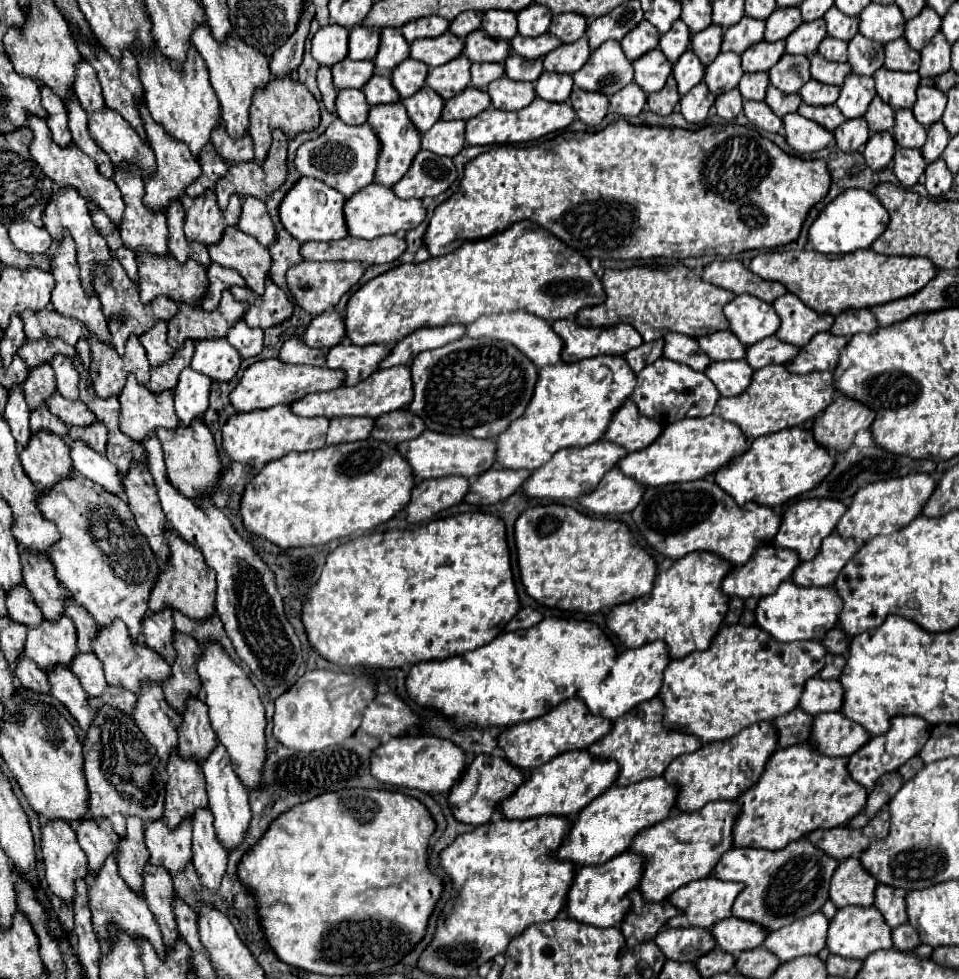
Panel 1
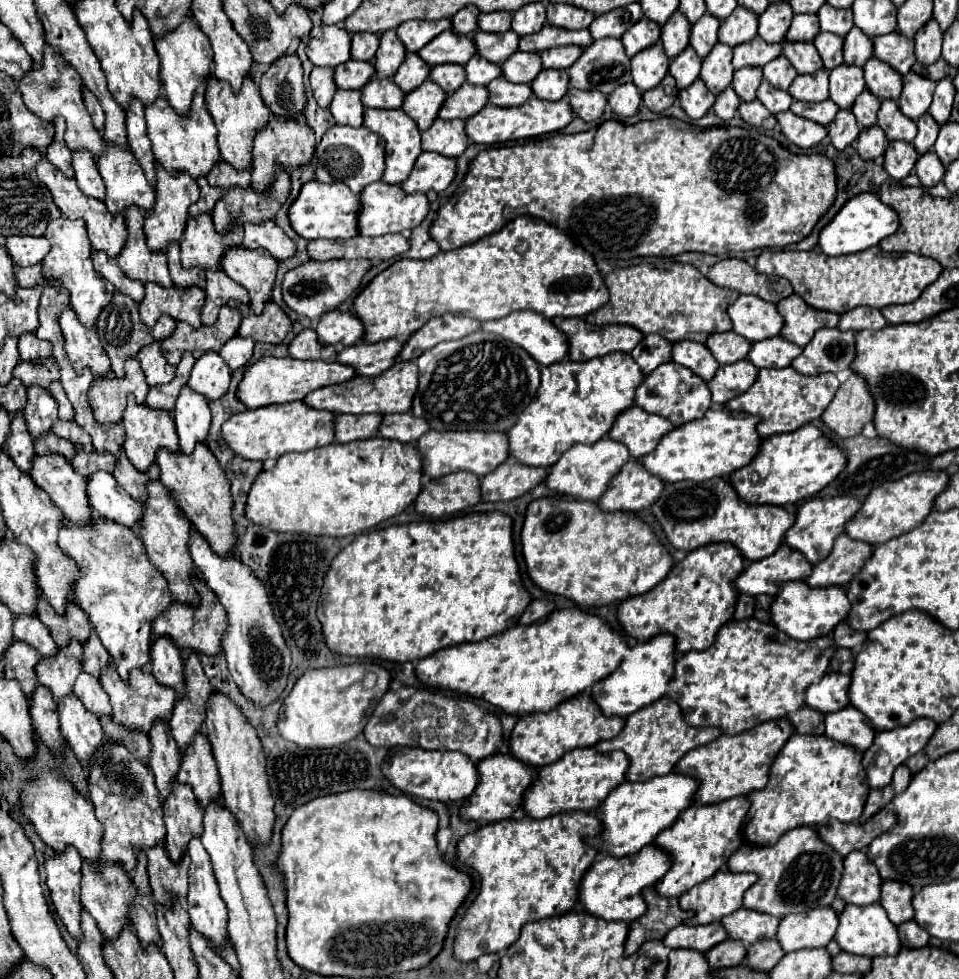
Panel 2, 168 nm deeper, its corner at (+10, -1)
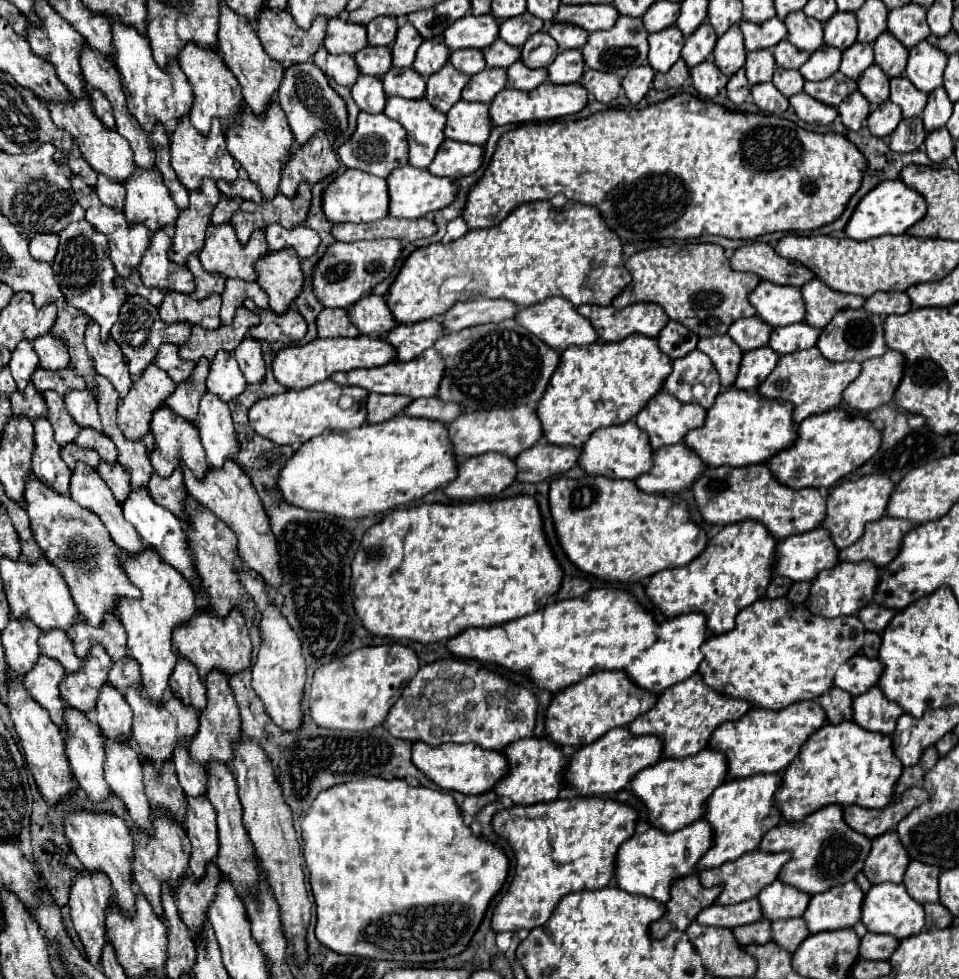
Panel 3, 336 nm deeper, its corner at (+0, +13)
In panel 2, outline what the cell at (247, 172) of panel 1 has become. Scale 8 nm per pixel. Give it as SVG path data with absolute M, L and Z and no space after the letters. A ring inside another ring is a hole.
M281 164L275 166L273 184L263 192L251 186L229 188L213 208L211 216L215 222L215 230L225 232L229 230L229 226L241 224L245 220L257 222L257 220L275 218L279 206L287 200L289 190L291 190L291 180L289 180L287 170Z

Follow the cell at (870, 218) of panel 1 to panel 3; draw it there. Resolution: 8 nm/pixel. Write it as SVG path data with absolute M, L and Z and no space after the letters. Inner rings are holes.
M887 180L873 188L867 196L863 196L845 228L845 234L853 240L869 240L883 234L905 234L907 228L919 222L925 214L927 202L917 190L907 188L907 184L901 180Z

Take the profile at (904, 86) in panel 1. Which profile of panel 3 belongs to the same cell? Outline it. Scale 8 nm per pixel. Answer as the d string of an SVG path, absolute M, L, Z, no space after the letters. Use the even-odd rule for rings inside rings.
M885 30L885 34L873 42L873 52L875 64L879 64L889 78L903 76L909 50L889 30Z

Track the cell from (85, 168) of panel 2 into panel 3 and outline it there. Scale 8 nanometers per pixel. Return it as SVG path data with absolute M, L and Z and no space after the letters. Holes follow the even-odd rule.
M99 174L97 194L99 194L99 198L101 198L101 202L105 206L111 206L113 210L123 210L123 204L125 204L125 186L115 186L115 182L107 182L107 178L103 178Z

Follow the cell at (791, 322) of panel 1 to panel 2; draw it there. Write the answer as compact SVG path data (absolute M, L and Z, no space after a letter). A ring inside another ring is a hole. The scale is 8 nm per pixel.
M791 294L789 298L783 298L777 304L779 314L783 316L785 324L781 328L781 336L797 346L805 346L815 330L819 328L835 328L839 314L831 314L831 312L821 312L821 310L813 310L809 308L801 296Z

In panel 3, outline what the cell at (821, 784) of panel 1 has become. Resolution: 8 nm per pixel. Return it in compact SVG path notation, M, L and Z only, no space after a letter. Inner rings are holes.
M855 722L827 724L819 728L801 746L799 756L783 774L783 784L775 794L775 802L787 822L803 820L807 814L829 804L851 804L883 810L903 772L903 764L893 752L889 734L863 730Z

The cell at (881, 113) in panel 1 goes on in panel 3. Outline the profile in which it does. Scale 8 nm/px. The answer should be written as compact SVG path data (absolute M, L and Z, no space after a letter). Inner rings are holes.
M873 64L869 66L857 80L859 92L871 102L871 106L879 106L889 98L889 78L885 72Z

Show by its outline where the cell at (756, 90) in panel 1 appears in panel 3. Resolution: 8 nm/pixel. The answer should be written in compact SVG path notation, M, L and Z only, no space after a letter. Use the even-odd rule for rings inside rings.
M755 50L747 52L747 80L749 84L761 84L761 82L771 82L771 76L775 72L775 60L771 50Z

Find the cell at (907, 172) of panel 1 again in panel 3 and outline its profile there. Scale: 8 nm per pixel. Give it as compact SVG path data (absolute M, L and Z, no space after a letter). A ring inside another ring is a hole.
M903 118L891 134L889 148L893 152L913 152L923 144L925 136L927 132L923 128L921 118Z

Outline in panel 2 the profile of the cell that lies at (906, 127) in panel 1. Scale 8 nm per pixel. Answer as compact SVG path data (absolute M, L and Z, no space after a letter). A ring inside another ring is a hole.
M885 100L881 102L879 114L877 114L877 124L885 132L889 140L903 140L903 142L913 142L917 134L917 126L913 120L907 116L901 116L901 110L897 108L897 102Z

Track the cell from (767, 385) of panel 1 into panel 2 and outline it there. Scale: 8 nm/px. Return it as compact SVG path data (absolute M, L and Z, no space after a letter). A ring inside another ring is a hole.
M761 368L753 386L747 392L739 394L737 398L729 400L725 408L761 416L761 422L757 424L757 434L761 438L767 438L779 432L793 432L803 424L819 418L833 400L837 388L839 388L839 380L835 374L803 376L799 372L793 372L793 368L781 368L781 370Z

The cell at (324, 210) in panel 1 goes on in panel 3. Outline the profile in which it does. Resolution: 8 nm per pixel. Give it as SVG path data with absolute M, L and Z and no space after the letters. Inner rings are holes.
M347 170L323 194L323 210L331 222L375 222L389 214L389 192L383 178L359 170Z

